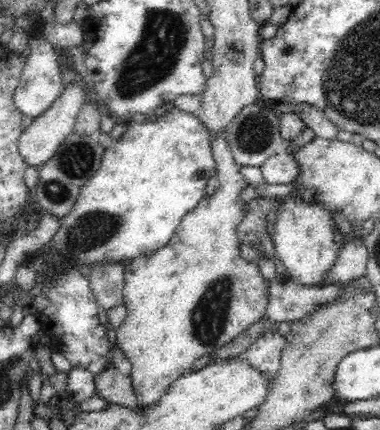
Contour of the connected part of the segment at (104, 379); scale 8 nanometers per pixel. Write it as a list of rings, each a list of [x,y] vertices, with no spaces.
[[[113,363],[95,376],[95,394],[109,404],[127,406],[133,410],[141,410],[132,388],[132,377],[123,374]]]

